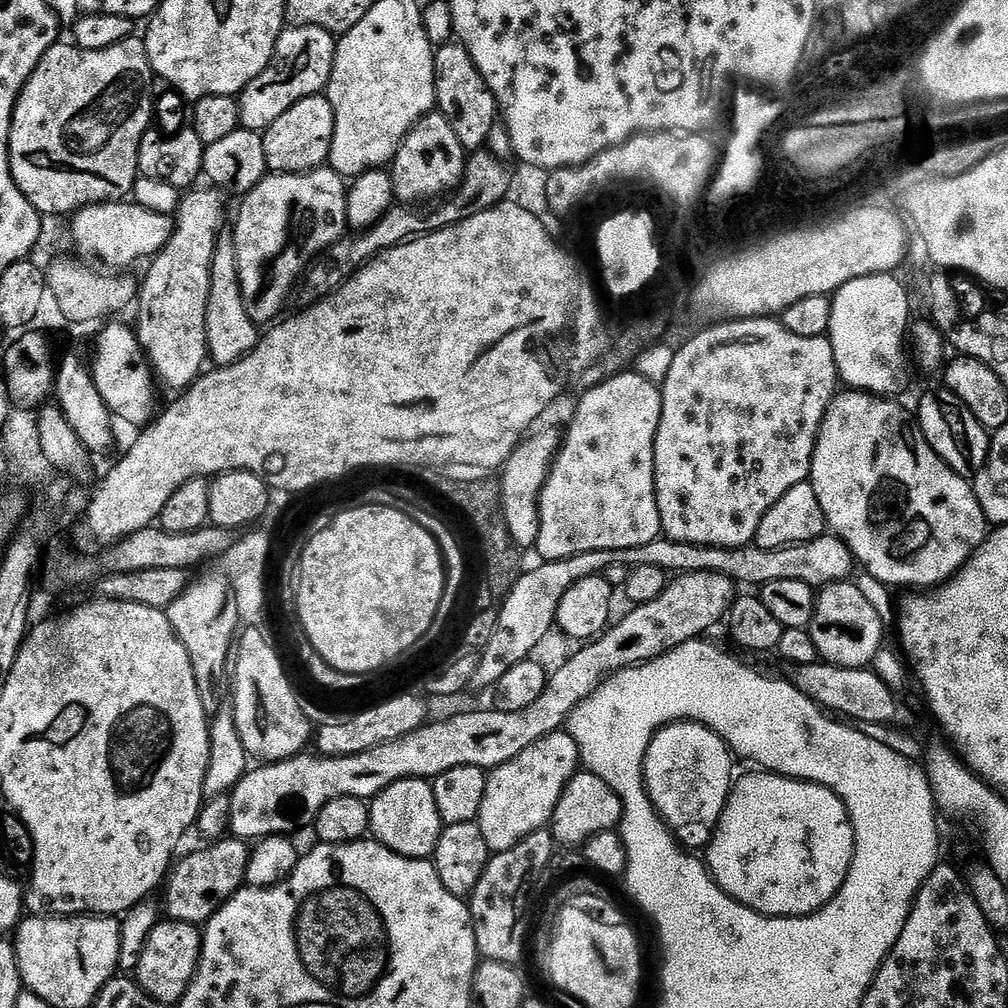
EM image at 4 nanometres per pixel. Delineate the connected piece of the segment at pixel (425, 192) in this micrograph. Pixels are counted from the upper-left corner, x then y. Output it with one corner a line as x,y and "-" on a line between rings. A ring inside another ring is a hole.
433,110
409,130
408,137
392,159
390,175
394,197
404,206
418,206
416,204
432,200
435,196
447,197
459,188
465,163
466,150
462,142
458,142
458,134
454,134
450,122
446,122
439,111

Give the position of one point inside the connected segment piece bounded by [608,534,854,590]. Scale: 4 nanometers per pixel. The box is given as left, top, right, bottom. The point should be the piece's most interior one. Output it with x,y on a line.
827,560

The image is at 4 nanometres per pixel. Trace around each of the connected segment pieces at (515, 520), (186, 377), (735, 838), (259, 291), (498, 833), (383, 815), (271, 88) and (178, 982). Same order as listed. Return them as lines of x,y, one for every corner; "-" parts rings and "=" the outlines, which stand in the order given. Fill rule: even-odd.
561,430
543,432
543,435
536,435
531,442
523,439
504,463
504,477
500,476
498,480
504,503
504,520
508,523
513,545
521,549
531,549
540,533
540,492
548,480
548,473
552,471
552,461
556,459
561,443
=
189,191
185,195
189,196
179,201
174,216
176,232
149,263
153,264
148,268
148,277
138,288
138,339
141,349
158,376
160,371
161,378
175,390
191,388
205,371
204,360
209,359
206,308
210,295
211,259
214,258
216,237
222,229
220,219
224,212
220,209
219,191
196,191
=
748,770
740,775
729,799
728,811
721,820
720,832
715,832
711,843
708,871
731,900
762,916
811,916
840,893
840,887
850,874
851,828
848,828
848,820
839,800
828,792
832,784
796,784
796,780
788,780
788,824
784,824
784,792
776,792
776,784
780,784
777,771
757,774
-
796,844
800,844
800,848
808,844
816,856
796,856
796,852
800,852
=
325,166
312,172
265,175
264,181
241,199
244,201
240,204
240,213
237,214
234,224
237,270
246,314
255,325
271,325
281,315
279,312
283,310
292,287
299,280
301,283
302,277
313,267
314,262
319,261
330,248
345,239
348,228
347,196
345,177
=
561,730
541,737
522,750
517,759
491,769
487,773
486,794
482,798
478,817
482,838
486,838
489,849
493,853
510,850
527,833
537,830
538,823
535,818
528,812
520,816
516,808
556,808
565,786
571,782
580,767
580,751
574,738
567,730
=
399,780
386,786
386,790
372,797
368,819
371,835
386,845
391,852
411,860
426,860
435,853
442,831
442,821
438,814
438,802
434,802
434,790
428,780
=
331,32
305,36
308,37
300,44
301,56
296,60
296,68
269,66
240,93
240,128
243,131
262,134
274,122
278,122
278,118
282,118
282,114
286,114
290,106
302,102
302,98
319,96
327,89
336,57
337,37
=
161,919
148,936
144,949
140,952
140,964
134,976
144,992
163,1006
179,1005
186,994
190,982
196,976
196,967
200,964
202,932
195,924

